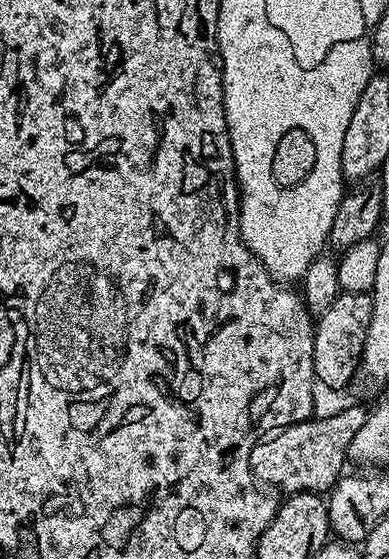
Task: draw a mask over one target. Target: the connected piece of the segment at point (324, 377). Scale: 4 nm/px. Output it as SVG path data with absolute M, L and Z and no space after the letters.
M341 293L331 303L331 308L316 318L313 331L313 376L329 389L345 389L358 376L363 355L363 343L367 339L367 327L371 327L373 299L369 293Z

